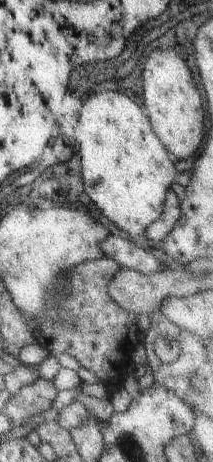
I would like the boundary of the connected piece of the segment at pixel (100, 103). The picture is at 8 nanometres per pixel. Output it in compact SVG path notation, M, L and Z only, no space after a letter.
M114 91L90 95L78 111L78 155L82 183L88 199L120 231L137 236L144 233L162 211L168 185L174 179L174 165L166 149L154 137L144 109Z

